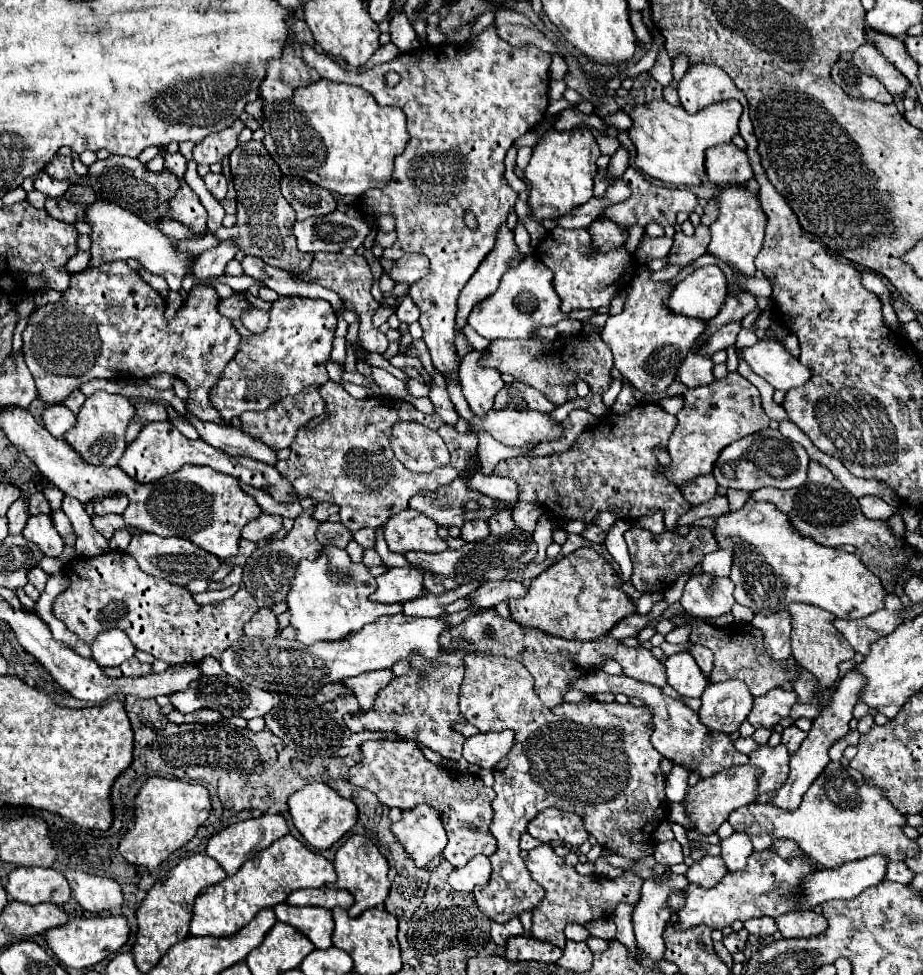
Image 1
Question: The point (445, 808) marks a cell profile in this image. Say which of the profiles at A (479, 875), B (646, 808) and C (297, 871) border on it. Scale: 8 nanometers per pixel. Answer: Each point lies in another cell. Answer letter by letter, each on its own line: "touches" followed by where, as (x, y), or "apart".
A: touches (472, 858)
B: touches (491, 821)
C: apart

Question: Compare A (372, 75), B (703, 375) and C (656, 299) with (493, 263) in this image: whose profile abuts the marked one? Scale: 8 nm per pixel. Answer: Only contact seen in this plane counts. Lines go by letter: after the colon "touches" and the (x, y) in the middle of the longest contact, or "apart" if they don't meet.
A: touches (473, 274)
B: apart
C: apart

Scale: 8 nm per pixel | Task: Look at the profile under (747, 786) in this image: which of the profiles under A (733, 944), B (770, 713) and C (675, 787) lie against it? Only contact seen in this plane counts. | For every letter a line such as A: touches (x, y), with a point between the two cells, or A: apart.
A: apart
B: apart
C: touches (686, 794)

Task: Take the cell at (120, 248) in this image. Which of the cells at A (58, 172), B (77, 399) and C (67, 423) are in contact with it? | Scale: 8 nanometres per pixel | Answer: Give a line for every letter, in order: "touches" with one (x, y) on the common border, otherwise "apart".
A: touches (128, 210)
B: apart
C: apart

